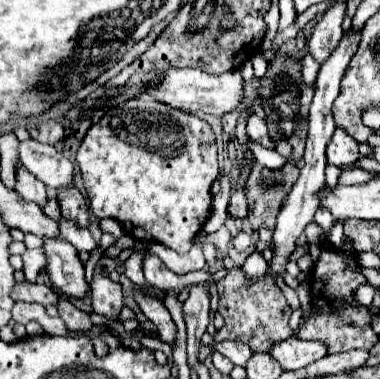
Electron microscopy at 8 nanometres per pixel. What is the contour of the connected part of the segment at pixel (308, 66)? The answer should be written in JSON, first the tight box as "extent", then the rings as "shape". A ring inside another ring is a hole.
{"extent":[302,53,320,86],"shape":[[[307,53],[302,59],[302,76],[303,84],[307,86],[313,86],[315,84],[315,78],[317,78],[317,72],[319,72],[320,65],[315,62],[314,58]]]}

